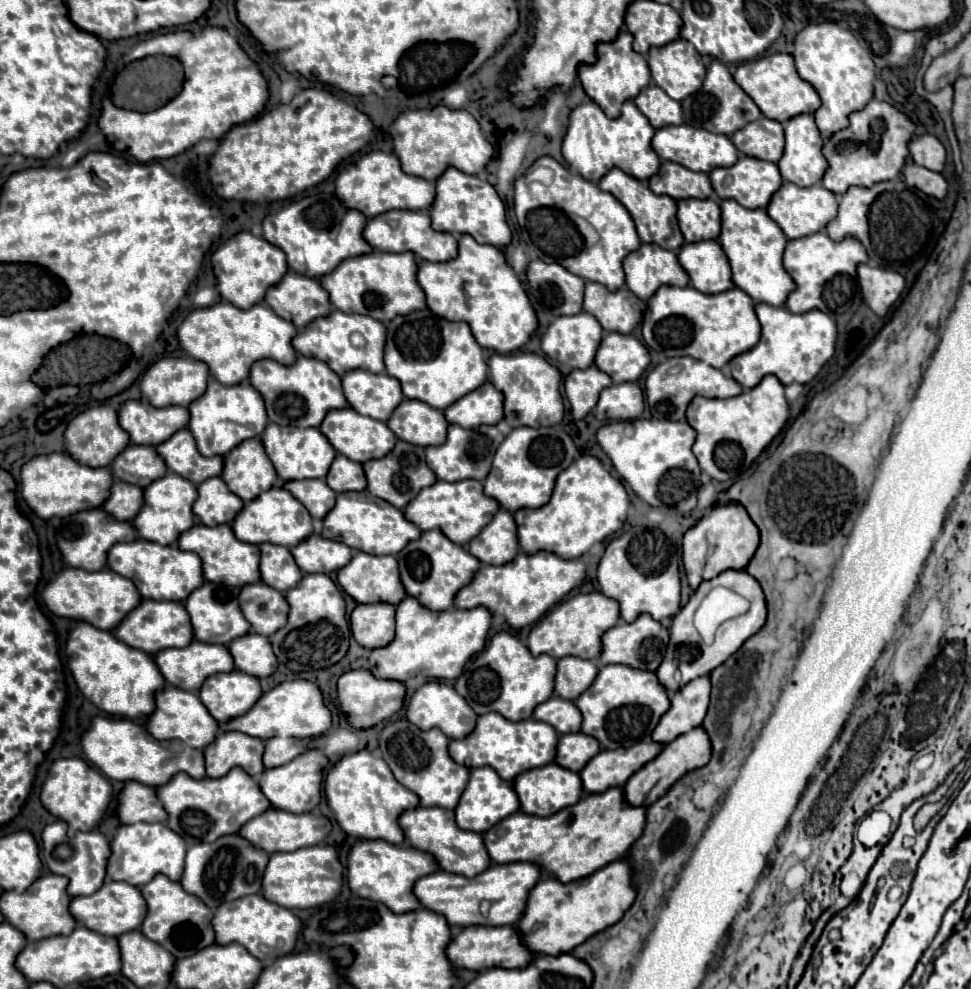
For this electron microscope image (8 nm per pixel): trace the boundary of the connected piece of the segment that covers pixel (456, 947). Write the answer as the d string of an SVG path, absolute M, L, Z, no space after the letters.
M467 927L459 935L451 937L447 949L447 959L455 969L469 969L469 971L485 971L491 967L503 967L503 969L521 969L529 963L531 953L521 945L519 933L515 927Z

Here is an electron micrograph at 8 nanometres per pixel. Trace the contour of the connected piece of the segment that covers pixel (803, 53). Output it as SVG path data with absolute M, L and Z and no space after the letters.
M811 23L795 35L793 59L799 77L811 83L821 97L821 107L815 111L815 123L823 137L831 137L845 129L849 125L849 113L863 109L871 101L875 63L851 31L841 29L835 23Z

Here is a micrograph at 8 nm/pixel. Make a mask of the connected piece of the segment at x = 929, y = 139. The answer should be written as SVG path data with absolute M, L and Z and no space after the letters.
M929 133L915 135L909 141L909 153L917 165L927 167L931 171L941 171L945 165L945 155L947 155L941 141Z

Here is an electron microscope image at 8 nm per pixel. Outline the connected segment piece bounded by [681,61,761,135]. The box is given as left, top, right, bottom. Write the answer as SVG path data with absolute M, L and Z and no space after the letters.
M713 61L707 69L707 77L703 81L703 87L693 93L691 97L681 101L683 107L683 121L691 127L699 127L711 133L721 133L721 135L733 135L737 129L745 127L747 123L755 121L761 117L759 107L753 103L753 99L733 81L733 75L721 61Z

